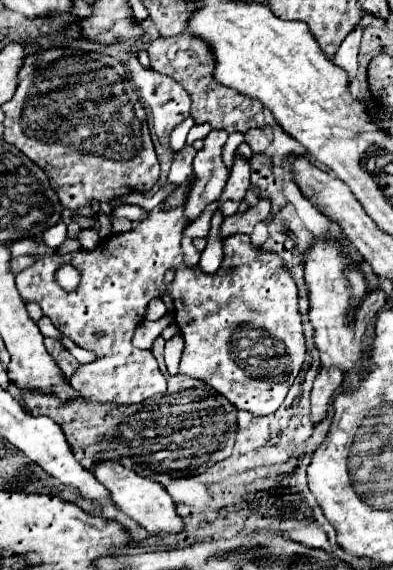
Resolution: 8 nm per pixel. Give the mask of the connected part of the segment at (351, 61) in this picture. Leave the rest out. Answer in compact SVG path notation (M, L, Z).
M356 27L340 45L338 53L334 55L332 61L336 61L338 67L344 67L350 75L350 79L356 75L356 55L358 55L358 47L360 47L360 39L362 39L362 29Z

